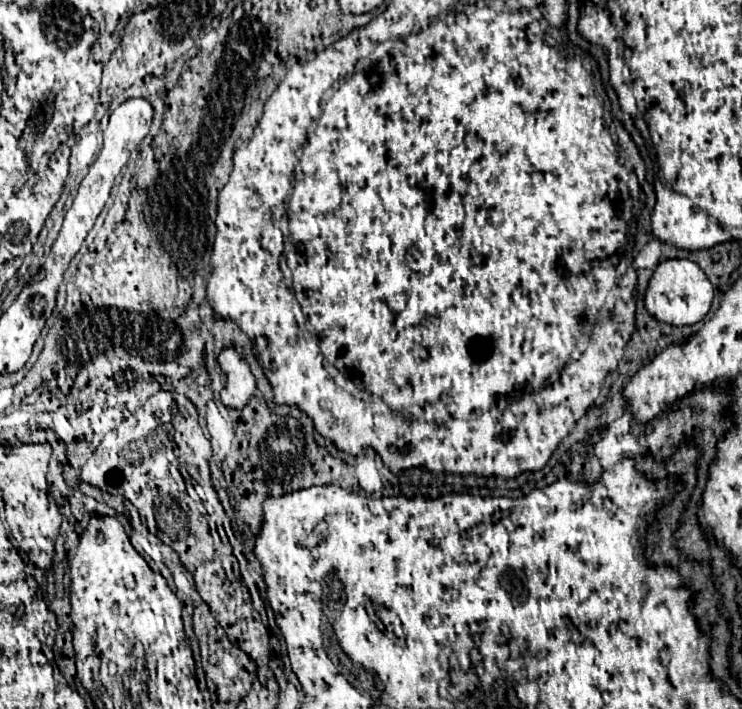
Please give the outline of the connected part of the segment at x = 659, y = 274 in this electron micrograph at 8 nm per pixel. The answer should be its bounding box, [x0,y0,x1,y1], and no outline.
[645,260,713,326]

